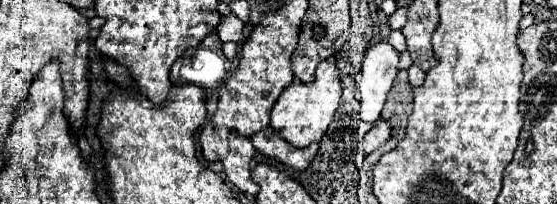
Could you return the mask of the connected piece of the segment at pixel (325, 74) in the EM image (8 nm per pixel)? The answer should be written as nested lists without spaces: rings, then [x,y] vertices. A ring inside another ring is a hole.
[[[322,61],[316,69],[316,79],[312,83],[302,83],[302,81],[292,81],[278,97],[278,101],[272,107],[272,117],[270,117],[270,127],[280,135],[290,141],[294,147],[304,147],[314,141],[320,141],[322,135],[326,133],[328,125],[332,123],[332,117],[338,109],[342,95],[342,85],[338,79],[338,69],[332,61]]]

